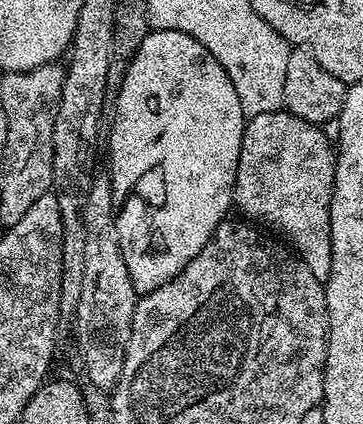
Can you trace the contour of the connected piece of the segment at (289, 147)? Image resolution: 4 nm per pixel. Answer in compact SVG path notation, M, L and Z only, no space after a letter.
M271 110L248 119L243 132L243 144L239 148L239 164L233 189L233 206L242 219L264 228L266 231L278 230L280 237L295 251L298 258L312 274L322 282L328 283L331 272L331 200L335 184L337 154L335 146L329 143L322 127L316 122L308 122L288 110Z

